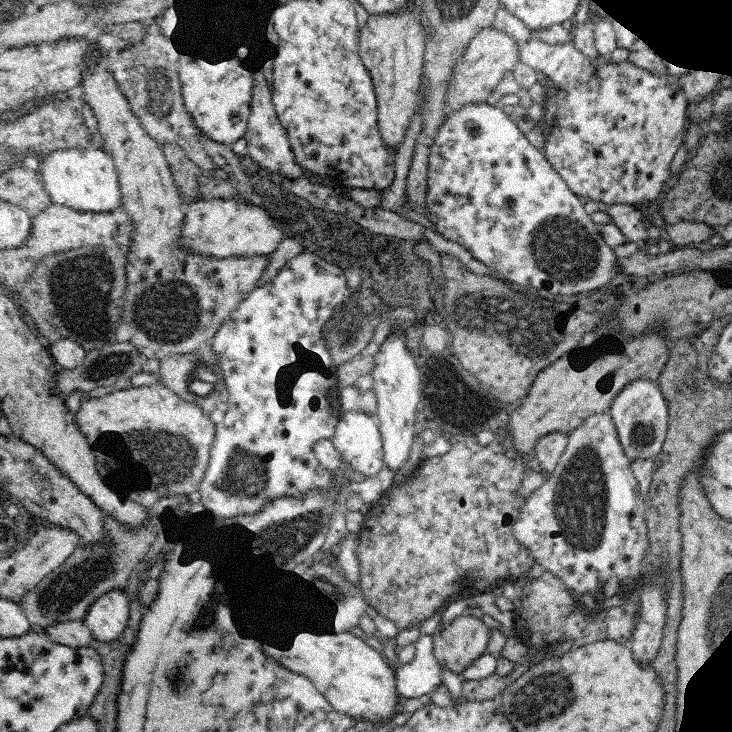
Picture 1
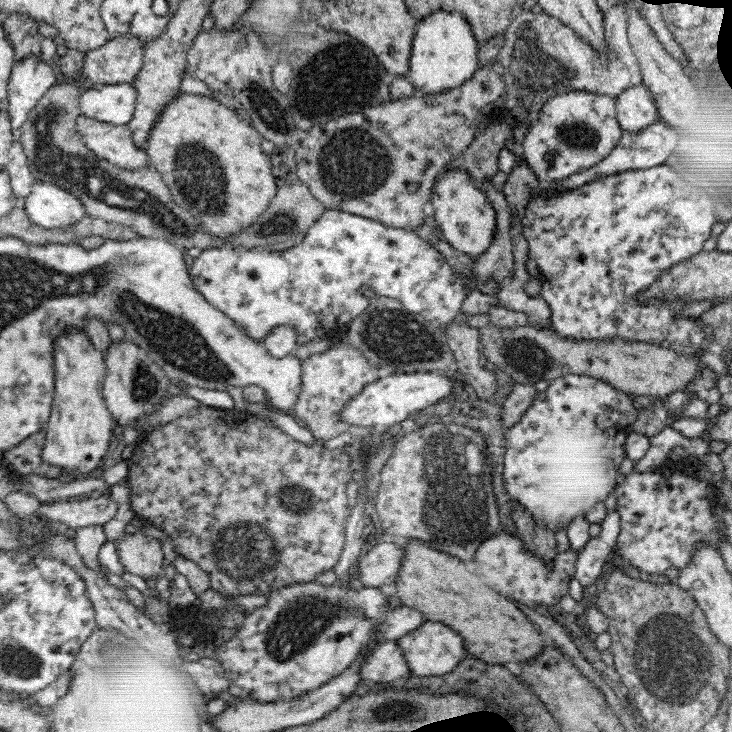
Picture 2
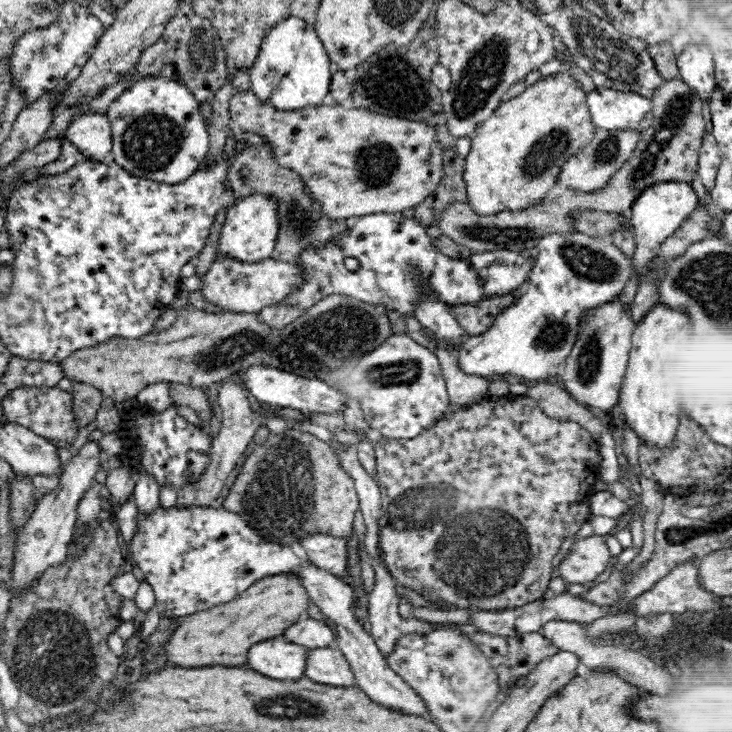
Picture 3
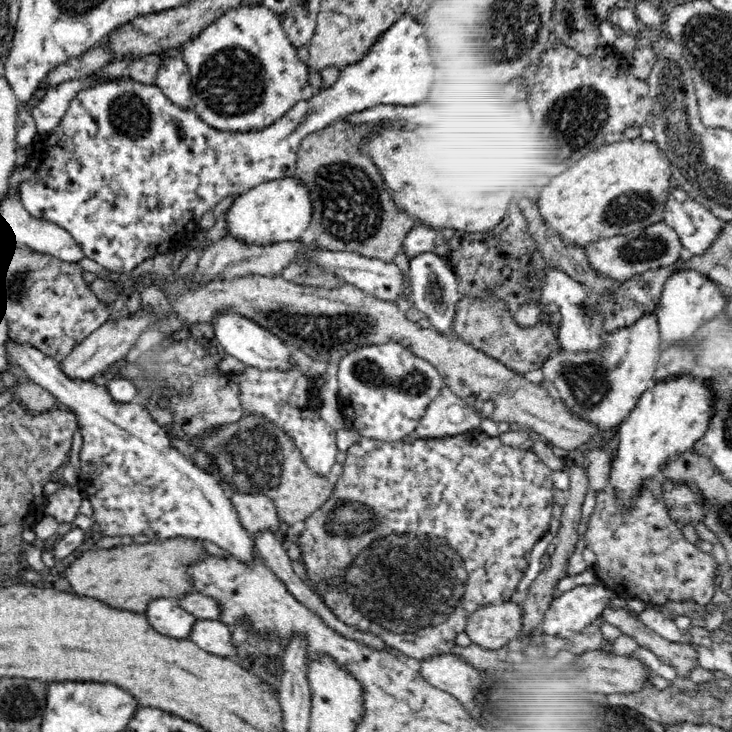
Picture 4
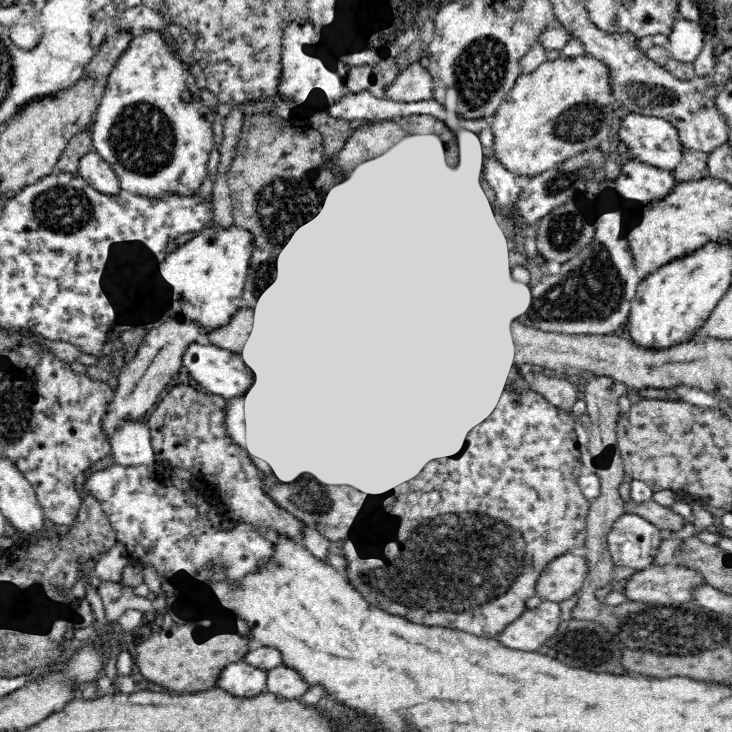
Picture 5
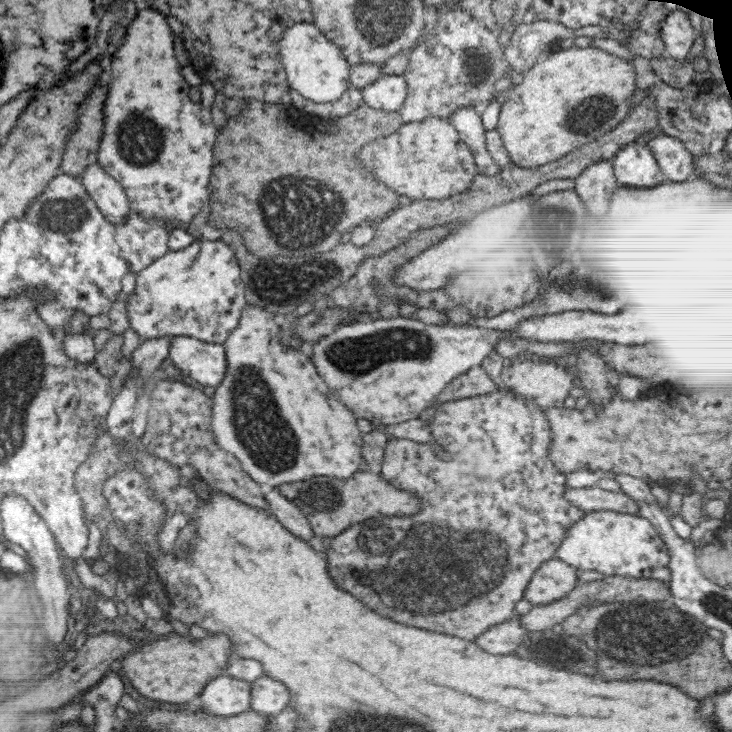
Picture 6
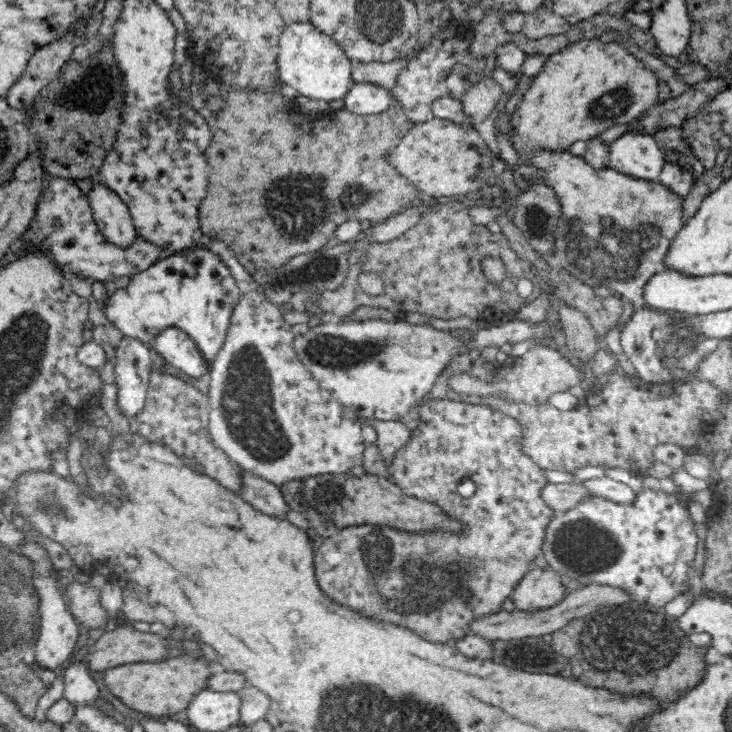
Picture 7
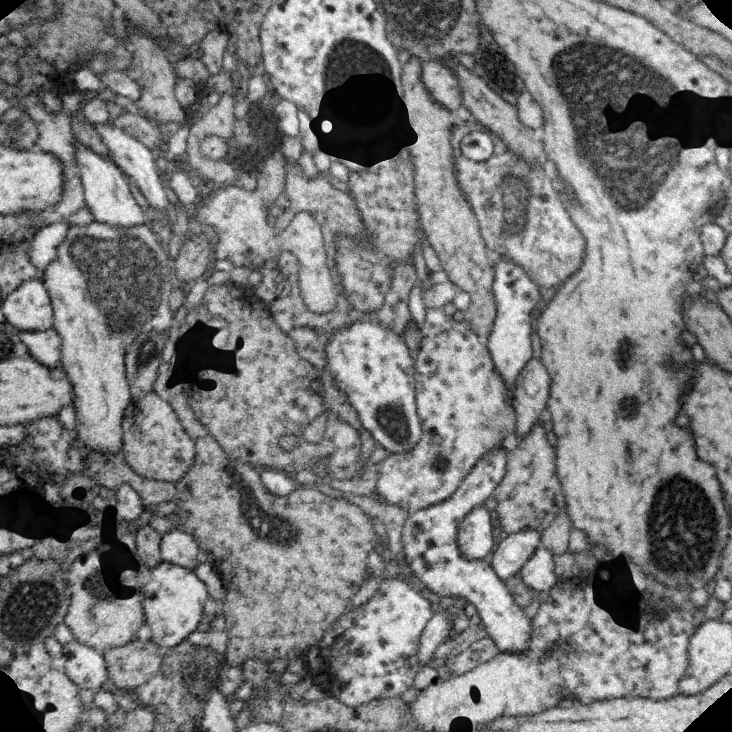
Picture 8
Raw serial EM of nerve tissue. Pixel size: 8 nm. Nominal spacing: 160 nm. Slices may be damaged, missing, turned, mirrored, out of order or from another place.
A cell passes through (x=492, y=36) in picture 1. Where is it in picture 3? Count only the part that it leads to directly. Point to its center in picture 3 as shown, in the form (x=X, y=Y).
(x=330, y=339)

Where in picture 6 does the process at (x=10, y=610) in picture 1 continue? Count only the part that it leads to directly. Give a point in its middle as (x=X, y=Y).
(x=678, y=35)

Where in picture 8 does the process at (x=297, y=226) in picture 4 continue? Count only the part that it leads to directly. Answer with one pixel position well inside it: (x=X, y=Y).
(x=430, y=549)

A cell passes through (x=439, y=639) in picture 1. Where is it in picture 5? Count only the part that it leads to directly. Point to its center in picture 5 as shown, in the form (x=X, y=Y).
(x=566, y=576)

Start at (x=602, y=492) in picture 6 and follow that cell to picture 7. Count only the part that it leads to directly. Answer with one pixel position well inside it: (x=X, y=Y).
(x=563, y=497)

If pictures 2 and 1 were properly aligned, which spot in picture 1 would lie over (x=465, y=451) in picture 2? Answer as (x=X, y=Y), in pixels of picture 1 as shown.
(x=478, y=300)

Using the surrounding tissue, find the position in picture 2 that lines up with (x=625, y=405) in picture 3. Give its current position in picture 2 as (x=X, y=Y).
(x=106, y=405)

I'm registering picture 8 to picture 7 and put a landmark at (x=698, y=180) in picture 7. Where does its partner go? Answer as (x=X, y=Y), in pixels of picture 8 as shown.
(x=8, y=237)

